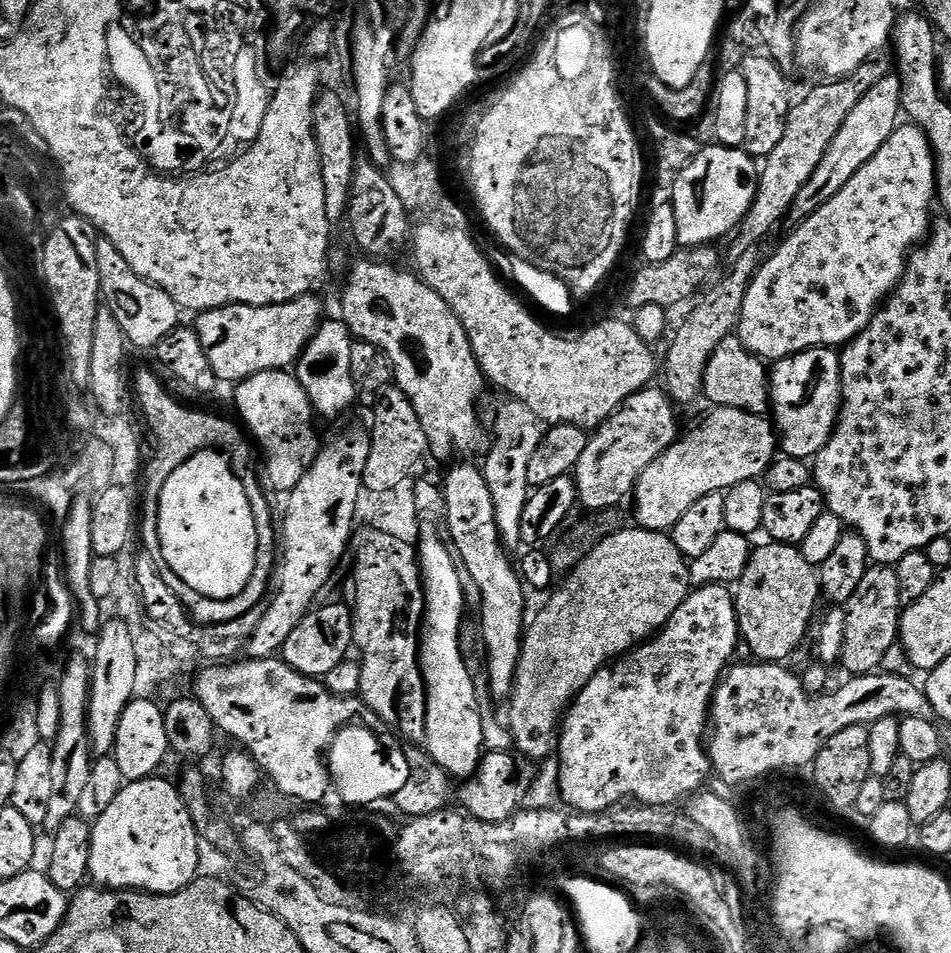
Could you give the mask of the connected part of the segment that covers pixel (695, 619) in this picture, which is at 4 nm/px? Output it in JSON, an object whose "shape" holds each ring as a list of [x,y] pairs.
{"shape":[[[707,584],[704,588],[689,591],[682,606],[678,606],[678,610],[674,610],[674,614],[659,635],[605,664],[603,668],[599,668],[590,678],[587,686],[572,701],[572,707],[568,709],[558,732],[559,799],[564,804],[568,803],[572,807],[569,809],[575,810],[577,813],[602,813],[615,809],[623,801],[620,800],[623,796],[632,795],[632,800],[641,805],[663,809],[665,806],[676,806],[672,804],[678,803],[679,800],[687,801],[693,794],[699,793],[705,787],[703,784],[707,782],[708,774],[710,776],[713,771],[709,753],[706,751],[706,730],[704,734],[704,727],[707,729],[710,724],[710,709],[717,685],[733,663],[732,655],[735,654],[736,647],[741,647],[741,644],[739,618],[736,616],[733,593],[722,584]]]}

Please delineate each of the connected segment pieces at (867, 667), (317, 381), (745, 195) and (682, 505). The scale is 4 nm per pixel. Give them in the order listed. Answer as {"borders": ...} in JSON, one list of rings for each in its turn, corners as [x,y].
{"borders":[[[[873,563],[866,574],[862,574],[858,590],[854,590],[846,605],[845,641],[842,642],[839,663],[848,674],[867,676],[879,669],[886,650],[890,650],[890,646],[898,642],[901,615],[902,605],[895,567]]],[[[325,319],[294,365],[296,381],[302,390],[306,390],[312,411],[321,421],[336,420],[346,415],[357,403],[358,382],[350,374],[350,350],[353,343],[354,337],[343,320]]],[[[709,143],[701,147],[700,153],[678,174],[670,190],[670,201],[677,222],[677,242],[680,248],[702,248],[715,245],[715,240],[731,237],[746,218],[756,197],[756,187],[760,185],[760,168],[757,161],[743,148],[725,148],[722,144]]],[[[713,407],[712,413],[689,436],[681,435],[642,474],[636,483],[636,520],[639,527],[668,532],[706,494],[728,492],[747,480],[759,481],[778,455],[773,421],[733,408]]]]}

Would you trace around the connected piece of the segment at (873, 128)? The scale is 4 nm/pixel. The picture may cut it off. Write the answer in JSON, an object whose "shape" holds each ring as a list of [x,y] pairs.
{"shape":[[[890,74],[886,78],[882,78],[882,82],[870,86],[870,90],[866,90],[862,102],[858,102],[858,106],[854,106],[854,110],[850,110],[850,114],[846,114],[846,122],[842,122],[842,130],[838,130],[838,134],[834,134],[834,142],[830,142],[826,154],[822,154],[822,162],[818,162],[818,170],[814,170],[810,182],[806,182],[806,186],[802,186],[790,213],[791,219],[794,218],[793,221],[805,220],[810,214],[818,211],[830,198],[834,198],[834,194],[838,194],[838,190],[842,190],[842,186],[846,186],[846,182],[850,182],[850,178],[878,150],[882,150],[886,138],[890,138],[890,134],[894,134],[894,130],[901,123],[901,102],[902,82],[899,75]]]}

